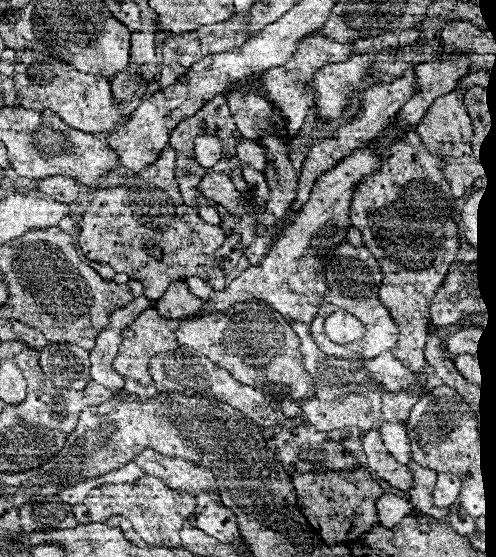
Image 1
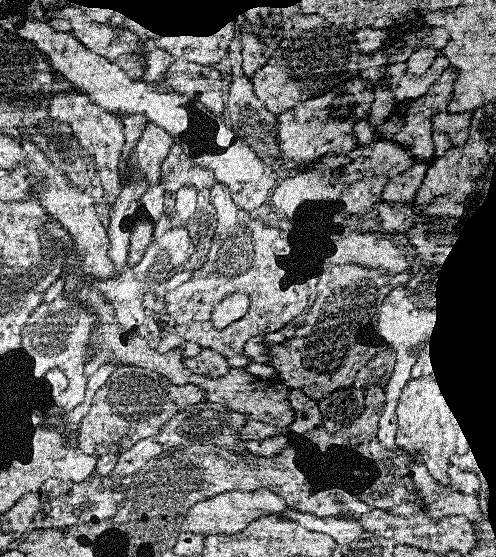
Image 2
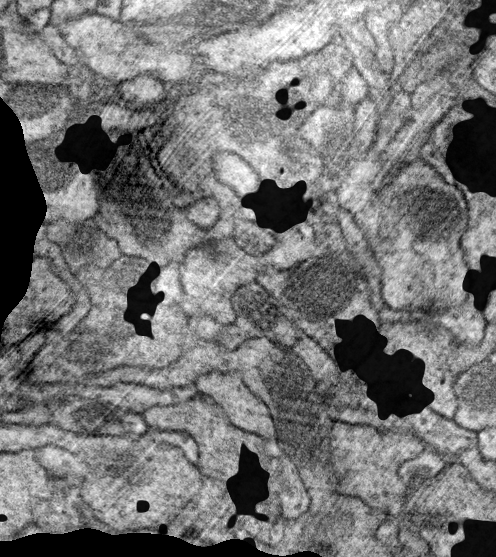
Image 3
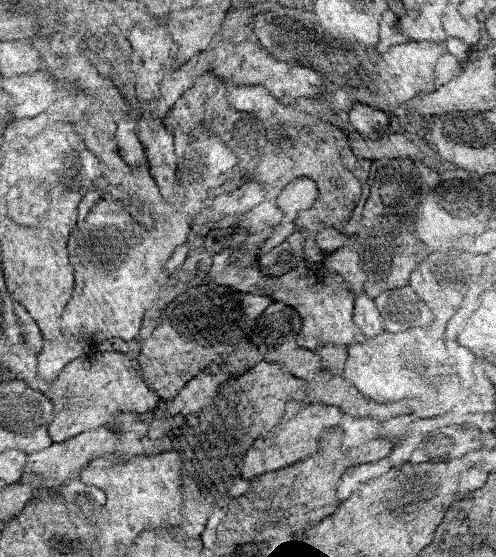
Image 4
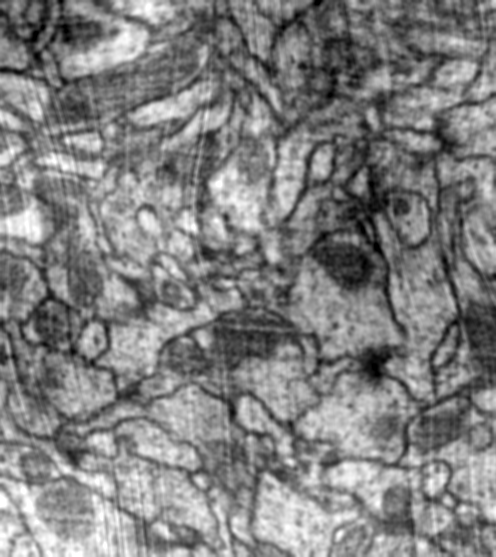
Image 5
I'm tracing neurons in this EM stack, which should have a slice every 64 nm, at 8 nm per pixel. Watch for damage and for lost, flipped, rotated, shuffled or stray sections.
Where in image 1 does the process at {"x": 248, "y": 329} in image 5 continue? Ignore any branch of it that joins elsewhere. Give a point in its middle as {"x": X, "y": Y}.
{"x": 254, "y": 344}

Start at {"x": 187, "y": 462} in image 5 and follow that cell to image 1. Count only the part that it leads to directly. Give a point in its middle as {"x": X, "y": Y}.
{"x": 181, "y": 476}

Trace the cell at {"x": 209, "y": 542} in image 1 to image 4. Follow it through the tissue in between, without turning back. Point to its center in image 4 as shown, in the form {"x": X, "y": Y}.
{"x": 272, "y": 540}

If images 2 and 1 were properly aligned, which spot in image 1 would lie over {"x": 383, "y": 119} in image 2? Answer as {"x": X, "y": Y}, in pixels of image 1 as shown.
{"x": 4, "y": 84}

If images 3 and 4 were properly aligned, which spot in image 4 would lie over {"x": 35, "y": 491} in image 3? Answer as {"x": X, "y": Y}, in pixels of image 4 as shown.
{"x": 484, "y": 512}

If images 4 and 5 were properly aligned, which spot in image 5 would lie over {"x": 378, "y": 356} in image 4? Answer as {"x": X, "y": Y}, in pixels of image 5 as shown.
{"x": 83, "y": 377}

